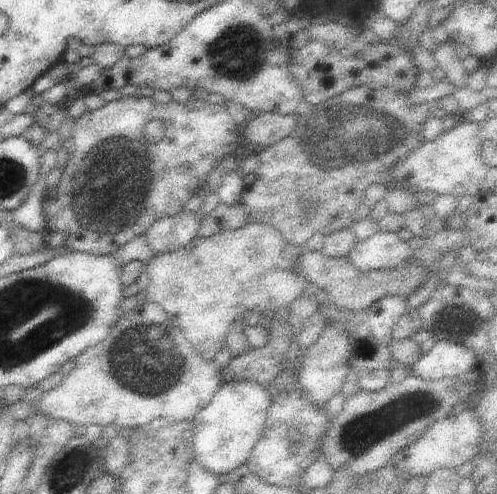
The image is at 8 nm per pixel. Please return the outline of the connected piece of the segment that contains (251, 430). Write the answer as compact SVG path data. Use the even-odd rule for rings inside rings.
M235 380L222 384L209 400L209 404L193 418L192 428L195 434L192 441L192 460L223 478L231 470L246 463L247 456L265 430L272 395L272 390L259 386L255 380Z

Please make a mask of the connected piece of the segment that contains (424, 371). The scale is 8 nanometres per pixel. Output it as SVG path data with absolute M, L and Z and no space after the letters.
M438 340L427 354L421 355L412 365L411 375L431 381L459 378L480 365L477 356L469 348L449 340Z

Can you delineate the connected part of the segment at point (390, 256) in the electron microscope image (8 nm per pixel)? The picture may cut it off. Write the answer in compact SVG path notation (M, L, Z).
M378 229L369 238L359 240L351 248L347 258L360 272L368 272L369 270L395 270L405 262L407 263L413 256L408 242L401 240L393 230Z

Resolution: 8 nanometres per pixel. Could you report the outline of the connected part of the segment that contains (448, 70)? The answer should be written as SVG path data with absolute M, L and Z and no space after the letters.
M445 40L443 44L436 46L432 55L435 65L441 70L442 76L447 82L451 82L455 88L467 88L468 73L463 68L463 59L455 50L456 44L451 40Z

